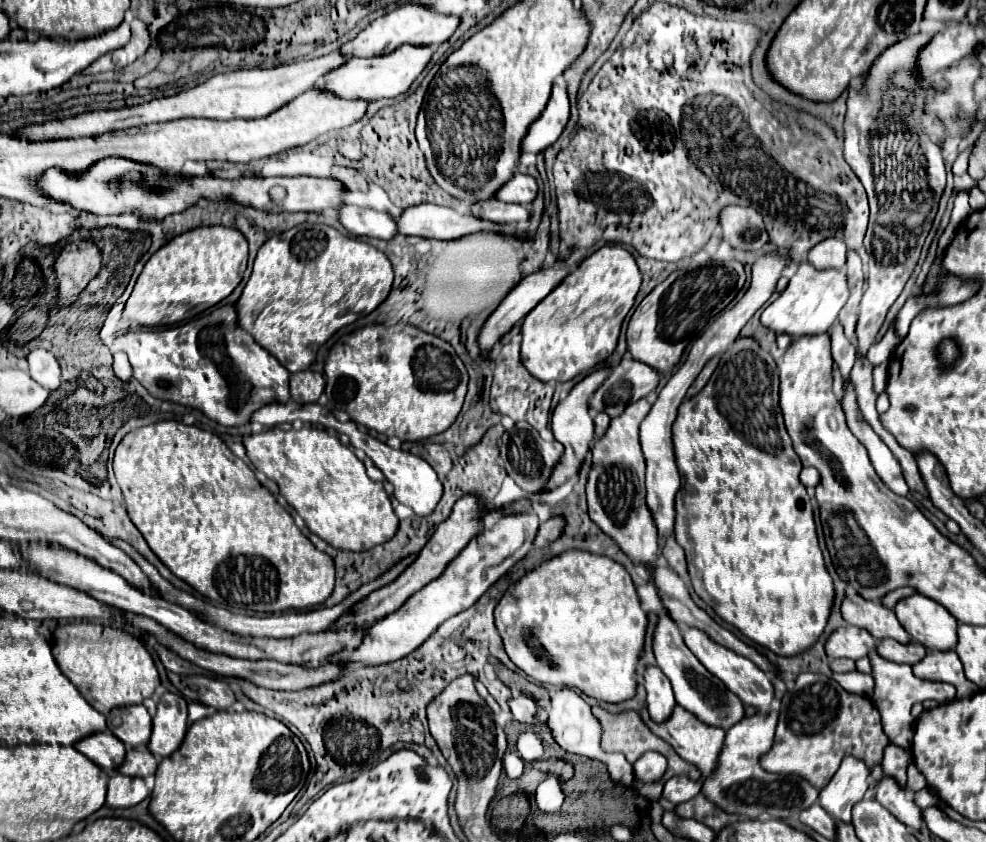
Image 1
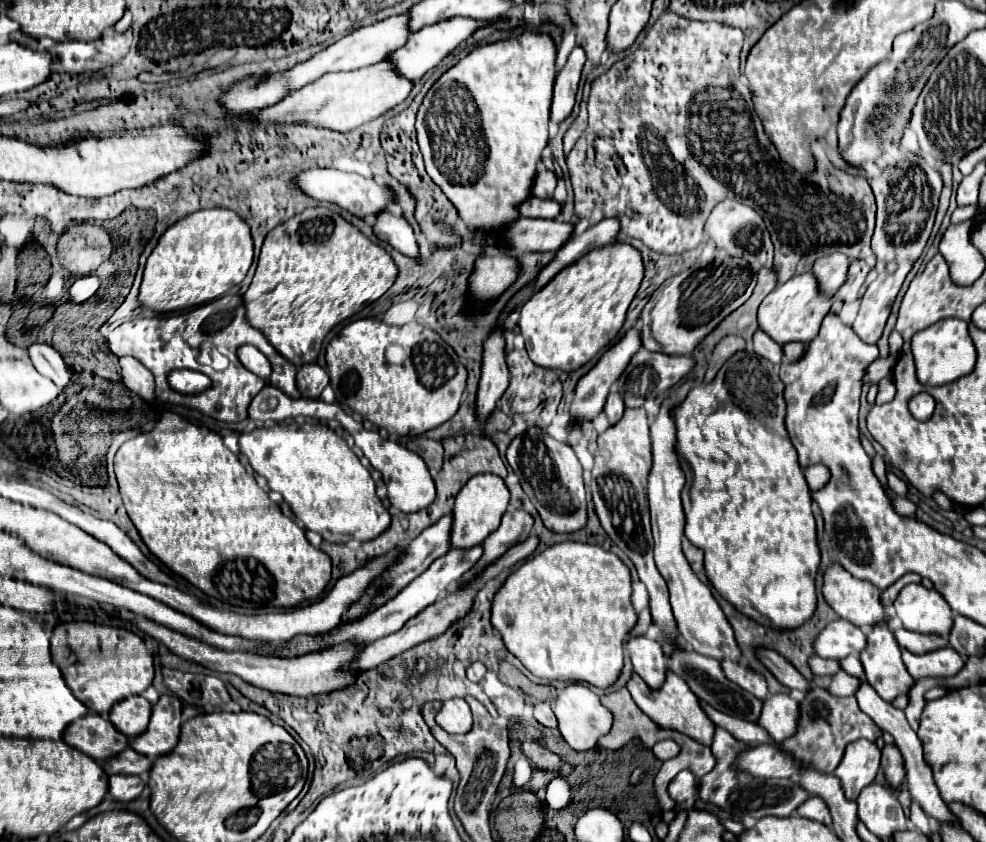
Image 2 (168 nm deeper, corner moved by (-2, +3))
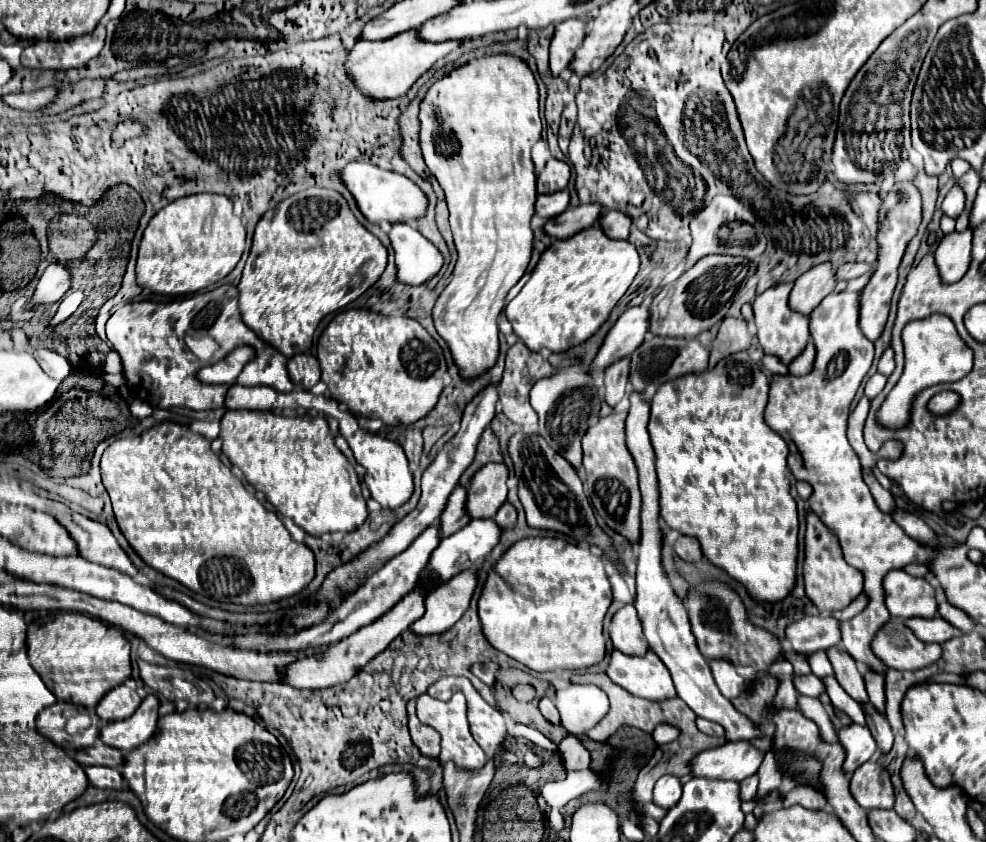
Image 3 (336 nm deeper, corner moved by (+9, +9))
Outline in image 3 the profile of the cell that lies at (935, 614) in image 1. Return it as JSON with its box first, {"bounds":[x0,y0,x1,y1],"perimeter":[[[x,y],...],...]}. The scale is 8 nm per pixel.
{"bounds":[884,571,938,619],"perimeter":[[[890,571],[884,577],[884,591],[892,617],[932,619],[938,615],[936,591],[926,579],[912,577],[904,571]]]}

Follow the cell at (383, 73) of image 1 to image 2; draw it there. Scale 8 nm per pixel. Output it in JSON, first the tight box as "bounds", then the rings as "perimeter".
{"bounds":[389,17,489,81],"perimeter":[[[449,17],[447,21],[439,21],[435,25],[427,25],[419,31],[415,31],[409,41],[399,47],[395,53],[389,55],[389,59],[395,63],[395,69],[405,75],[409,81],[419,81],[427,71],[437,67],[441,59],[445,59],[455,47],[459,47],[463,41],[467,41],[475,31],[487,27],[489,21],[485,19],[471,19],[471,17]]]}

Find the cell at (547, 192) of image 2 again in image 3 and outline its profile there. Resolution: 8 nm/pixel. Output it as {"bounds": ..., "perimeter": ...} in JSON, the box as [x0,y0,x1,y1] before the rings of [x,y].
{"bounds":[538,159,570,193],"perimeter":[[[550,159],[538,175],[538,193],[556,193],[568,185],[570,167],[564,161]]]}

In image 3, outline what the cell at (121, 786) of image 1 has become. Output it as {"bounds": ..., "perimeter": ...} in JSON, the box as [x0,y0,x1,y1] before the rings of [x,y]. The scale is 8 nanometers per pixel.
{"bounds":[86,767,126,789],"perimeter":[[[88,767],[86,775],[98,789],[126,789],[126,781],[118,769],[112,767]]]}

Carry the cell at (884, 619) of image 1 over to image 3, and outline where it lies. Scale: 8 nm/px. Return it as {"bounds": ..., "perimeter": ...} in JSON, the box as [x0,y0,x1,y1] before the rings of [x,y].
{"bounds":[804,515,864,613],"perimeter":[[[816,515],[806,517],[806,559],[804,559],[804,585],[810,601],[820,609],[820,613],[834,613],[846,609],[862,593],[864,577],[858,569],[848,567],[842,559],[842,551],[836,545],[836,537],[826,531]]]}

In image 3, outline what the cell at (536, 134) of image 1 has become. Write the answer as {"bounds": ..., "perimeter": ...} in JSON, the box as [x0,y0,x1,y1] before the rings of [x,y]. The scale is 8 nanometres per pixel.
{"bounds":[550,19,586,77],"perimeter":[[[566,19],[556,25],[556,33],[550,45],[550,69],[552,77],[558,77],[564,69],[568,69],[574,59],[574,51],[584,39],[586,23],[582,19]]]}

